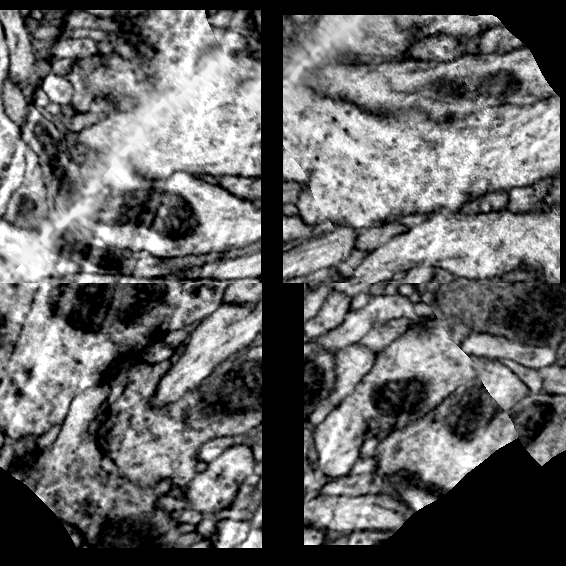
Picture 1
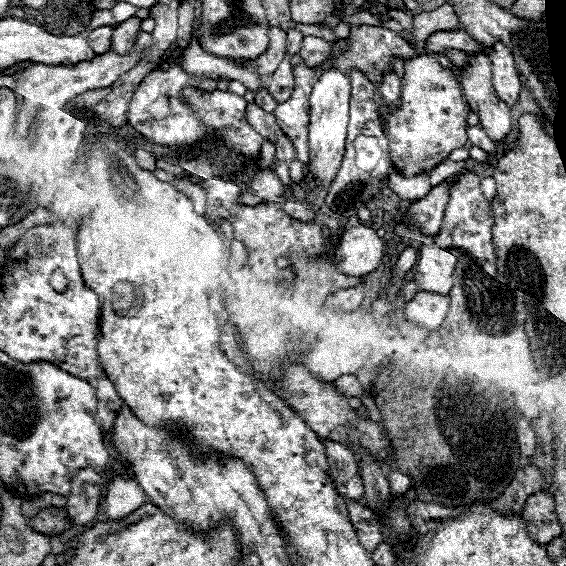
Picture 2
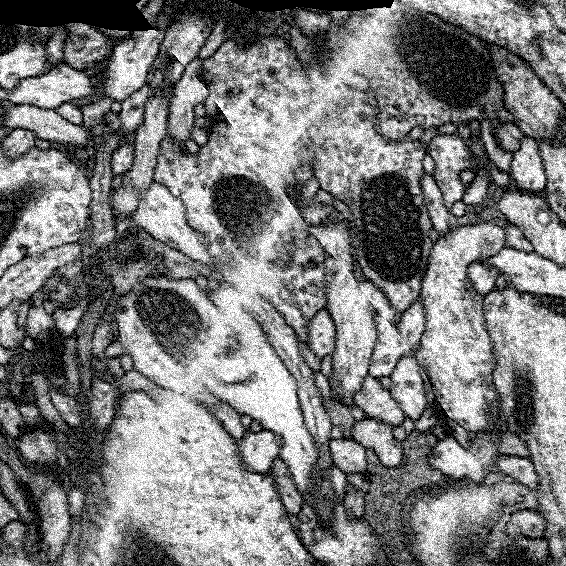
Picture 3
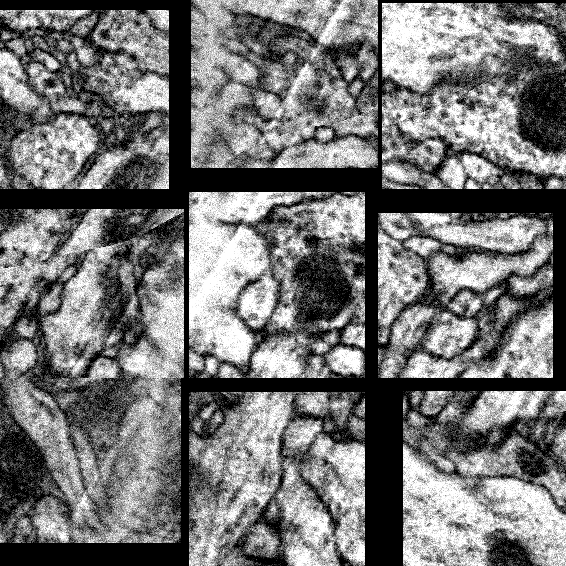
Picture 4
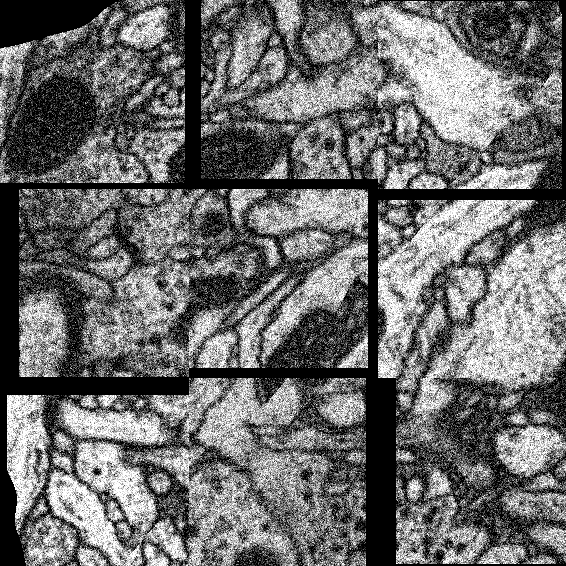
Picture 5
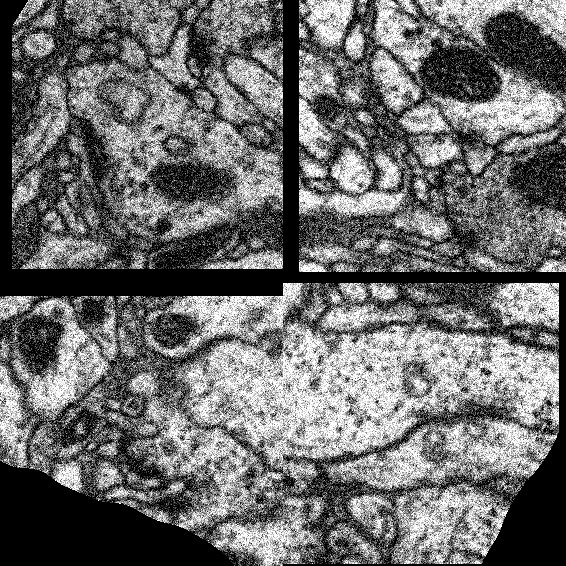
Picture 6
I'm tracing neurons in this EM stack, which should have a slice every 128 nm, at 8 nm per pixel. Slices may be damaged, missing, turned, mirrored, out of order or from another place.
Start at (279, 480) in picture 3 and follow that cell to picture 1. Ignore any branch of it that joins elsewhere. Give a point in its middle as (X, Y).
(372, 239)

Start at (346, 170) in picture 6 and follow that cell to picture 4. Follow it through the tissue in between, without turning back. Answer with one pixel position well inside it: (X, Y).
(257, 303)

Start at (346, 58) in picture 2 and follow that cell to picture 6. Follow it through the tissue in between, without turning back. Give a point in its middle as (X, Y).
(232, 20)

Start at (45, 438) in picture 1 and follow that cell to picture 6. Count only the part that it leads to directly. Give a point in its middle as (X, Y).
(174, 65)

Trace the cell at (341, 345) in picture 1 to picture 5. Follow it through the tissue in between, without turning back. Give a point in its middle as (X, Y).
(360, 143)

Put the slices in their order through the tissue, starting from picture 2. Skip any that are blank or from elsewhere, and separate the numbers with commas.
2, 6, 1, 3, 5, 4

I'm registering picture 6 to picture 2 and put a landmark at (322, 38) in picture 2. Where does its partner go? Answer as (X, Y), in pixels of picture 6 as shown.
(185, 42)

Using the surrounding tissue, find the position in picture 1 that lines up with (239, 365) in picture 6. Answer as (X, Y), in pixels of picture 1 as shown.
(144, 163)

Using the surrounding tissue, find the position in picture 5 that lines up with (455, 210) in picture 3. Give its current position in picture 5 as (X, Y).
(205, 95)

